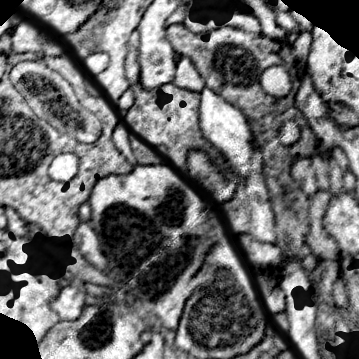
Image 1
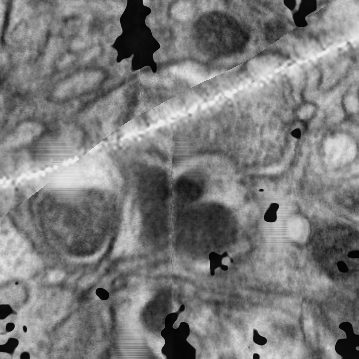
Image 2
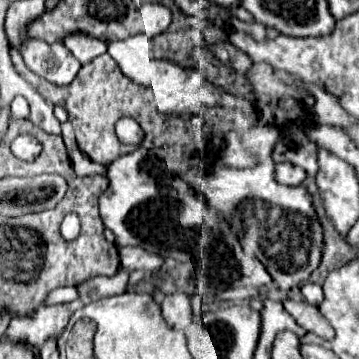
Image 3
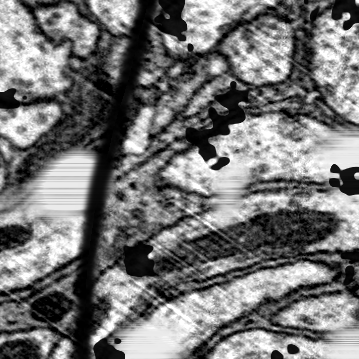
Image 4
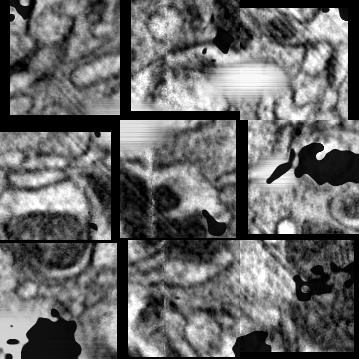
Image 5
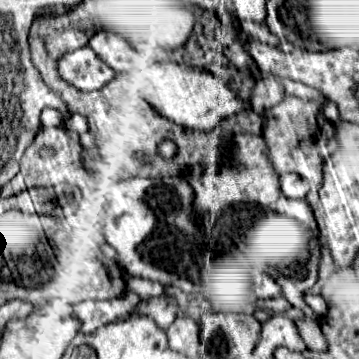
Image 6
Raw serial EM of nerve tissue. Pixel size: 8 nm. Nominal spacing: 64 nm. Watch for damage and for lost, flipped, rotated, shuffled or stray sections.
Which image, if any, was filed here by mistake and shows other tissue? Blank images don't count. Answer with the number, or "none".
4

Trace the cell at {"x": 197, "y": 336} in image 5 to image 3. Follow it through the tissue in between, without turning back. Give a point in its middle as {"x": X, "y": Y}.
{"x": 176, "y": 312}

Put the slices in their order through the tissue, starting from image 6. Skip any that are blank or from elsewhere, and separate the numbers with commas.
6, 3, 1, 2, 5

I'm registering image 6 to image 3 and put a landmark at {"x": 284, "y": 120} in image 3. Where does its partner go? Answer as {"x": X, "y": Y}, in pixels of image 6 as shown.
{"x": 300, "y": 132}

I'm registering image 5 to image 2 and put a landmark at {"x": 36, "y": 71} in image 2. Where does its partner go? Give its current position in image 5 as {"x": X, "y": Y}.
{"x": 62, "y": 56}

